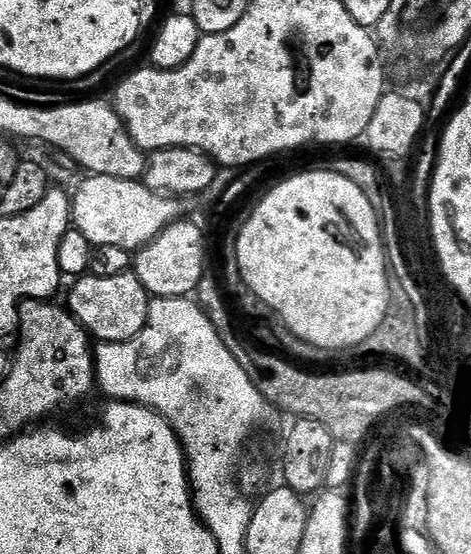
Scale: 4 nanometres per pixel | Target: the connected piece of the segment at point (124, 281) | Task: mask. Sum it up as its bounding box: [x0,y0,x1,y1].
[67,269,150,343]

